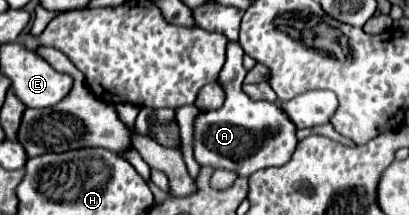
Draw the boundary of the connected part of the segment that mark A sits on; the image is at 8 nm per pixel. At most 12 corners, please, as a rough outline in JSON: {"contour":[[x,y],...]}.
{"contour":[[228,43],[226,101],[194,119],[200,167],[250,177],[290,161],[296,127],[242,91],[242,47]]}

